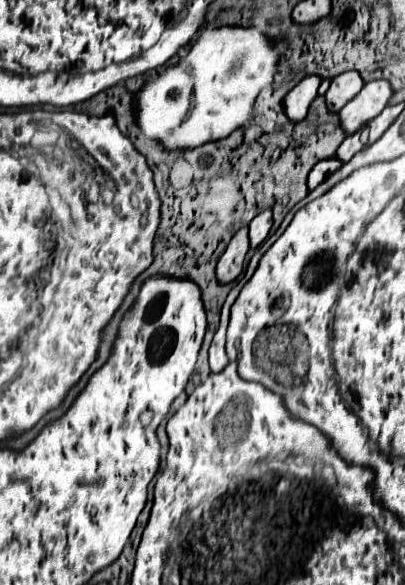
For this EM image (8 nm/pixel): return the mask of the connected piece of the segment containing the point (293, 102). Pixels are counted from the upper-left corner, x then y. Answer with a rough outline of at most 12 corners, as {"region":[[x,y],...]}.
{"region":[[303,78],[285,98],[283,112],[297,124],[307,116],[321,80]]}

